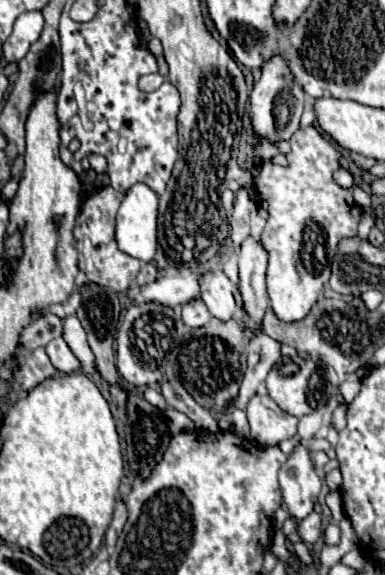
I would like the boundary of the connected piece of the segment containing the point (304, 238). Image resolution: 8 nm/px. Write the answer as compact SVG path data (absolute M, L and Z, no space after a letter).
M313 125L307 129L299 129L293 135L291 153L287 155L287 161L291 163L287 167L271 163L261 165L261 173L255 181L255 191L259 197L259 205L269 213L267 225L261 233L261 241L269 251L267 291L271 299L271 309L279 321L291 323L305 319L313 309L313 305L317 303L321 289L331 277L331 259L335 255L339 239L357 235L357 221L361 215L361 207L355 203L351 189L343 189L333 181L333 171L341 165L341 155L333 147L333 143L325 135L321 135Z

